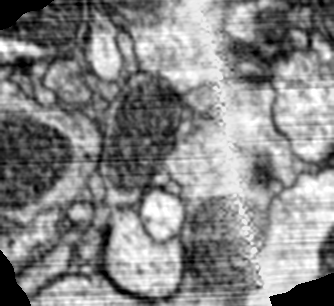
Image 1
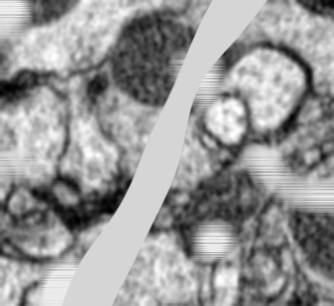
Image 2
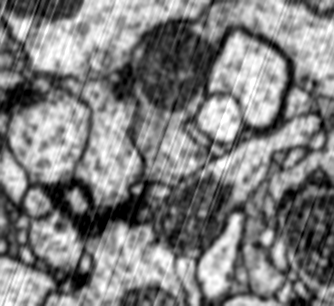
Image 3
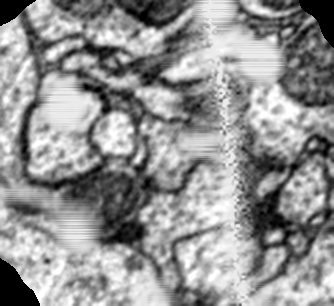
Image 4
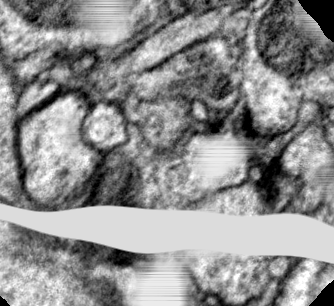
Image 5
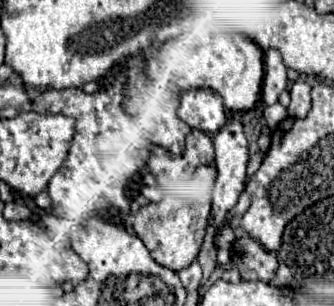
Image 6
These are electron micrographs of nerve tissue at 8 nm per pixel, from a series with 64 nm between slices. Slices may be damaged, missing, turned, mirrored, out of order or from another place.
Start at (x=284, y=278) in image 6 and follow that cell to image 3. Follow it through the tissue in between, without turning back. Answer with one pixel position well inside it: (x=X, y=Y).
(x=287, y=295)

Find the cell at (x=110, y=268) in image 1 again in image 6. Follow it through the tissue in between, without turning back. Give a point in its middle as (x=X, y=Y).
(x=201, y=49)

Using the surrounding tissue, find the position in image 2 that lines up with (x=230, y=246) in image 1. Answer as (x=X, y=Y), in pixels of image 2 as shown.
(x=158, y=55)

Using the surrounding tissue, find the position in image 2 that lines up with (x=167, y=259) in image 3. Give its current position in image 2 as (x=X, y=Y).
(x=187, y=267)

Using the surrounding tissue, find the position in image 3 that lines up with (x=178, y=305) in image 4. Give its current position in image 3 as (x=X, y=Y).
(x=42, y=76)

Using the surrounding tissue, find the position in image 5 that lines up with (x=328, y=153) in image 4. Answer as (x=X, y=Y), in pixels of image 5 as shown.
(x=324, y=116)

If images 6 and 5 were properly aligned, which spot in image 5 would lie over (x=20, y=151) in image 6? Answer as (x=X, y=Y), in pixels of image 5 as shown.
(x=233, y=264)

